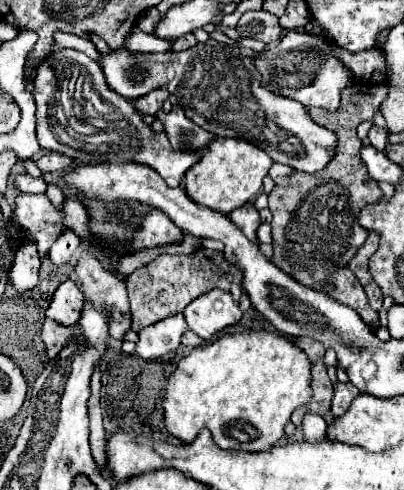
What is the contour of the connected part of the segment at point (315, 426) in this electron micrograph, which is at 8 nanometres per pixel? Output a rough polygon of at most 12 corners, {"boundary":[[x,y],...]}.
{"boundary":[[306,414],[302,434],[318,442],[326,434],[326,422],[318,414]]}

